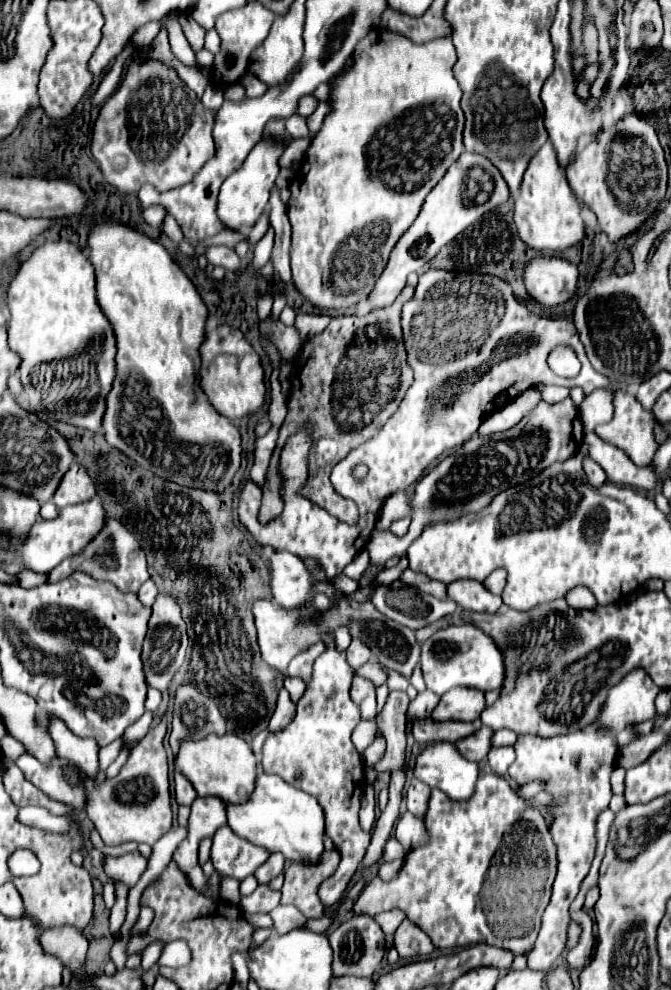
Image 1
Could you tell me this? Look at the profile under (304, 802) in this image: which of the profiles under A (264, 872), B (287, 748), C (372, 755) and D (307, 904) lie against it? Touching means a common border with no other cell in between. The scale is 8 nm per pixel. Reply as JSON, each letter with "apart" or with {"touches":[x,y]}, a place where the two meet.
{"A":{"touches":[281,853]},"B":{"touches":[302,790]},"C":"apart","D":{"touches":[307,864]}}

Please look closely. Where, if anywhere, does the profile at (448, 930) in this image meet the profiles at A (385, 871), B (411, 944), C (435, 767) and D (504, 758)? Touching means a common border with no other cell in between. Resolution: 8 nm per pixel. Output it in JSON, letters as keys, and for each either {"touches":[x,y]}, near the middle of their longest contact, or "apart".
{"A":{"touches":[395,876]},"B":{"touches":[421,929]},"C":{"touches":[460,800]},"D":{"touches":[493,771]}}

